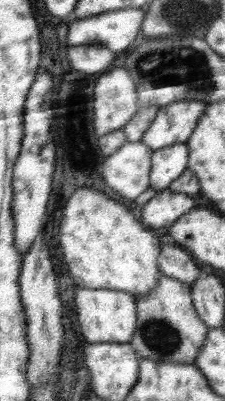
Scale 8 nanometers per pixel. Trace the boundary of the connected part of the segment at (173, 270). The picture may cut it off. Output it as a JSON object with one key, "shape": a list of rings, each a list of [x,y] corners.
{"shape":[[[179,245],[162,247],[160,255],[158,255],[158,268],[165,277],[189,284],[194,283],[194,279],[202,274],[200,267],[194,264],[189,252]]]}

